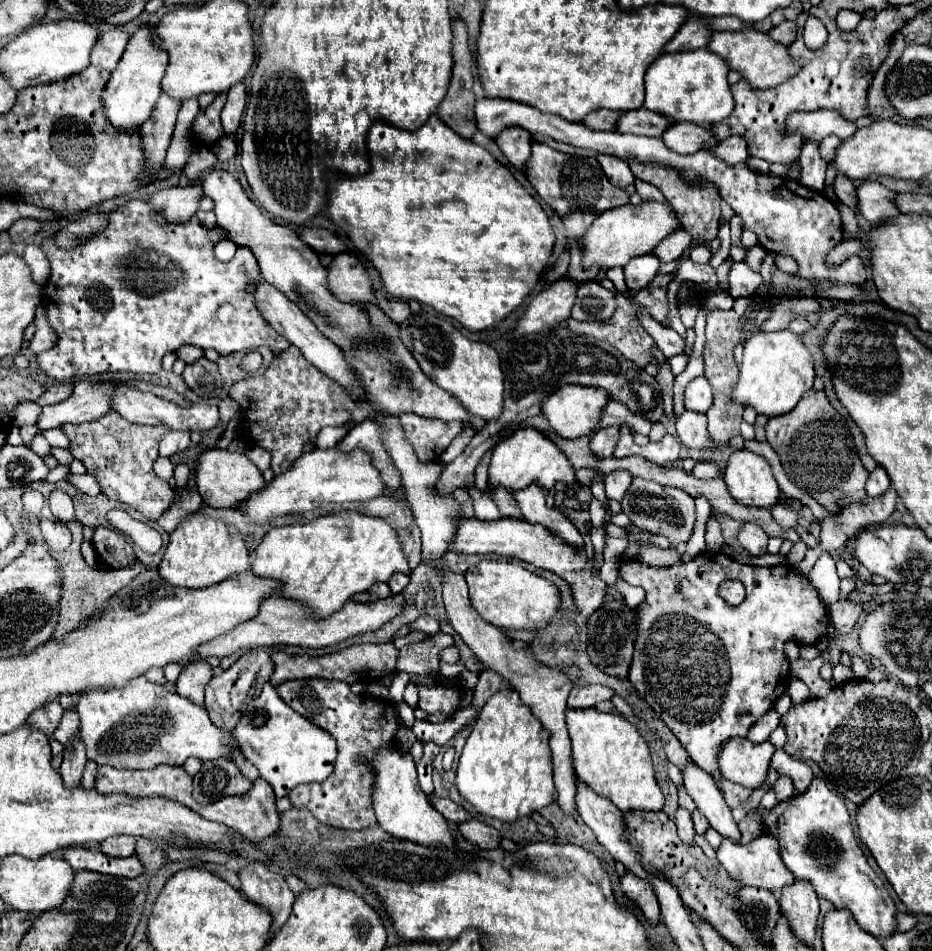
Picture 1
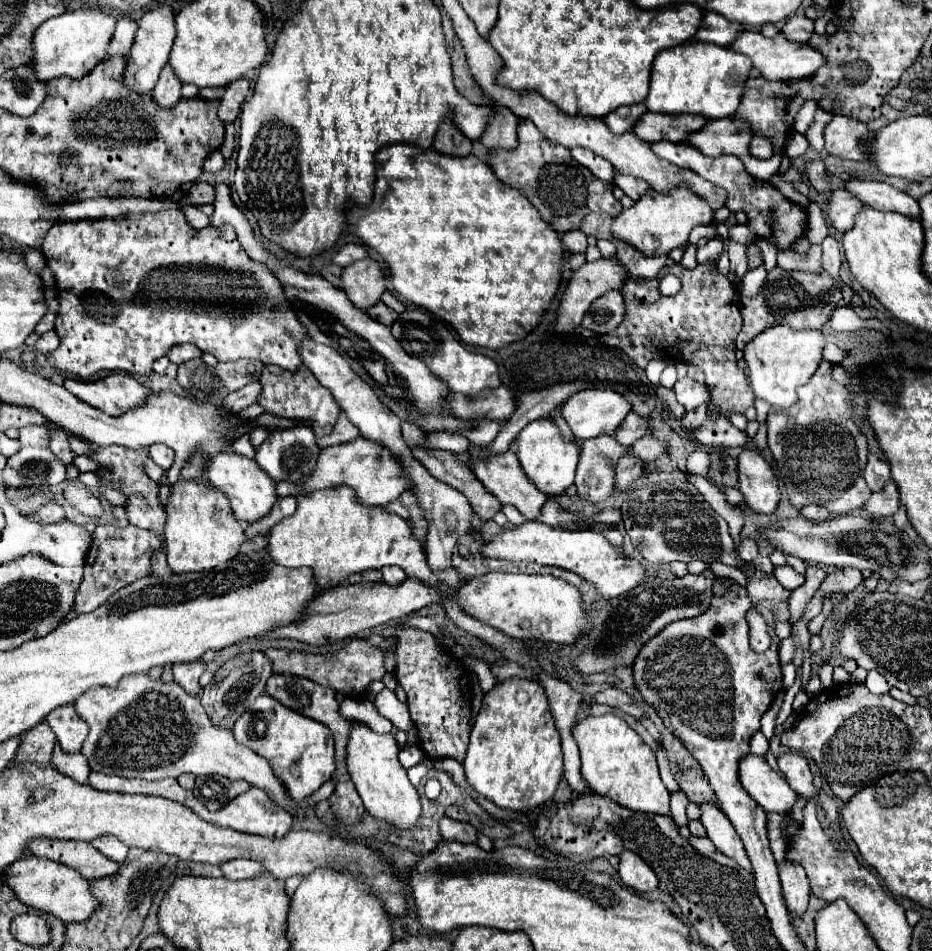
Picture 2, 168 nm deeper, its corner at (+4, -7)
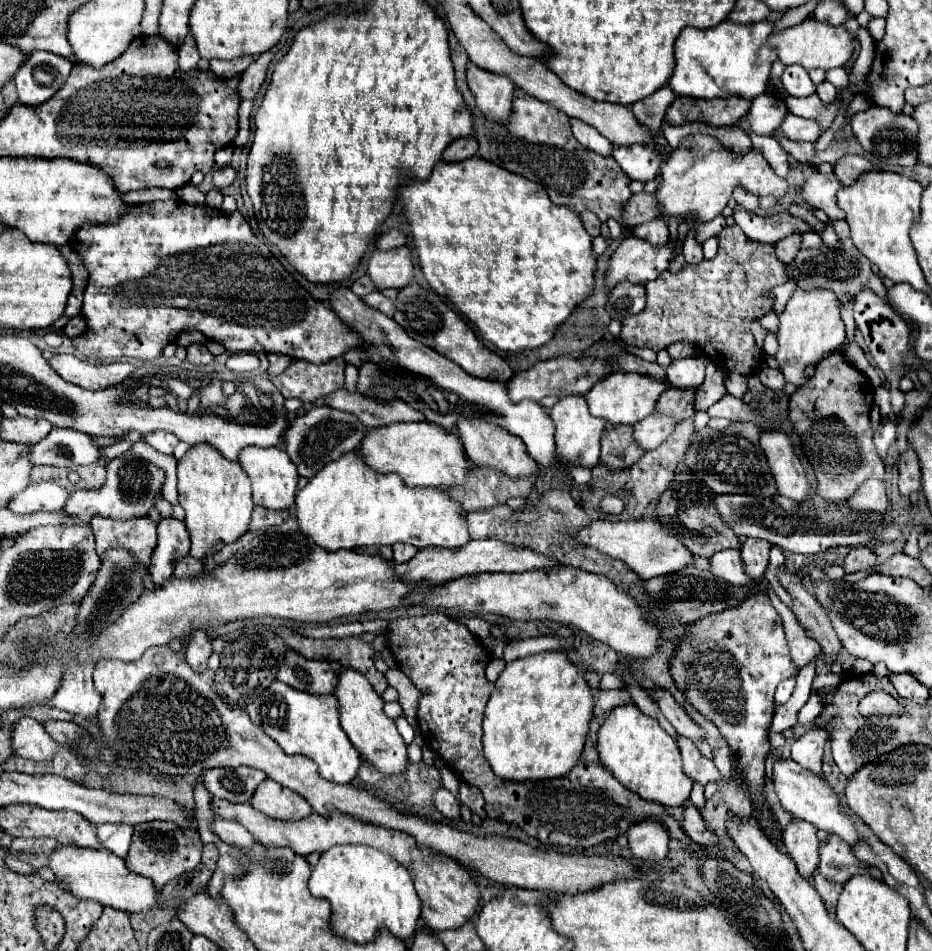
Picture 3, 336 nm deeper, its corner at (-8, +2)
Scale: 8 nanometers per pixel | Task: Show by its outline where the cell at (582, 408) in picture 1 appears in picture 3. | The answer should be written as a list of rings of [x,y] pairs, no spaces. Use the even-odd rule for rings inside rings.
[[[618,371],[604,377],[604,381],[598,381],[584,397],[590,413],[598,419],[604,419],[608,425],[634,425],[636,421],[642,421],[654,411],[656,399],[660,397],[662,391],[664,391],[664,383],[652,381],[648,375]]]

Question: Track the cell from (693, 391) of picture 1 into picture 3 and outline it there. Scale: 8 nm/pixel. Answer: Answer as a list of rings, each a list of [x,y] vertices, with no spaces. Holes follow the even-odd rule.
[[[690,357],[690,359],[676,359],[668,367],[668,381],[676,389],[692,389],[696,391],[704,381],[704,369],[708,359],[706,357]]]

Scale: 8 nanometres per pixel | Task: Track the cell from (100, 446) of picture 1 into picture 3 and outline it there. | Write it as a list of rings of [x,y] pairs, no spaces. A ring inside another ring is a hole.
[[[160,517],[158,521],[158,547],[152,553],[152,569],[150,575],[156,585],[168,579],[174,571],[174,561],[188,555],[190,541],[186,525],[174,517]]]

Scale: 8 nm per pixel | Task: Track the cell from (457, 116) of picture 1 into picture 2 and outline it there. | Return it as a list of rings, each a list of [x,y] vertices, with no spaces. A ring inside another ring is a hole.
[[[446,120],[440,126],[432,148],[444,156],[468,156],[472,152],[472,142],[450,120]]]

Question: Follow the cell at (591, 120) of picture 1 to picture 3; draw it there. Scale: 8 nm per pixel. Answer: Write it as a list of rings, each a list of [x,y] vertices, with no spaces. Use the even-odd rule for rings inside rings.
[[[660,87],[654,95],[650,95],[648,99],[644,99],[644,111],[646,111],[646,125],[658,133],[662,119],[664,119],[664,109],[668,109],[668,105],[674,101],[674,93],[668,87]]]

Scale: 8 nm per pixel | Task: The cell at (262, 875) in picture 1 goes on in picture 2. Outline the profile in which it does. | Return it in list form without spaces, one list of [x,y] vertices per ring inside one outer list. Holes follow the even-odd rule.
[[[232,860],[232,862],[224,862],[224,866],[220,866],[222,874],[230,880],[244,880],[244,878],[254,878],[264,874],[266,870],[252,860]]]

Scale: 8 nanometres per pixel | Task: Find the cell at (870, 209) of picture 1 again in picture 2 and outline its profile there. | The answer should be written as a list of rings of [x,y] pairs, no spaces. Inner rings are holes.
[[[838,188],[838,190],[832,190],[832,194],[826,200],[826,218],[836,230],[846,232],[852,228],[854,216],[862,206],[864,204],[860,204],[850,192],[846,192],[844,188],[842,190]]]

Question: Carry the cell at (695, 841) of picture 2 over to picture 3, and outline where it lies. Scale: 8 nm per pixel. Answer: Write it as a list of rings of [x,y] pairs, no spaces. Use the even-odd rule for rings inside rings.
[[[686,807],[684,811],[684,821],[682,821],[682,829],[688,833],[688,837],[700,845],[712,845],[712,847],[718,847],[720,845],[720,839],[718,835],[708,829],[706,821],[702,819],[700,811],[696,807]]]

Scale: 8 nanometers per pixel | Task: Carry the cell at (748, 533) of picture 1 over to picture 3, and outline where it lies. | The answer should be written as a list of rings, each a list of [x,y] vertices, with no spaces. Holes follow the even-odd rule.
[[[746,539],[742,543],[742,561],[748,577],[762,577],[770,559],[770,549],[768,541],[764,539]]]

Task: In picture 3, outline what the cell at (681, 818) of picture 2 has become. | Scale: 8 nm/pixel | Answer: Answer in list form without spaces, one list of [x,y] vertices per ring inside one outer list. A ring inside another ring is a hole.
[[[680,737],[678,747],[682,753],[682,761],[684,761],[684,773],[692,783],[706,785],[710,781],[716,781],[716,777],[720,777],[720,773],[716,773],[716,767],[712,765],[712,761],[708,757],[704,757],[690,739]]]

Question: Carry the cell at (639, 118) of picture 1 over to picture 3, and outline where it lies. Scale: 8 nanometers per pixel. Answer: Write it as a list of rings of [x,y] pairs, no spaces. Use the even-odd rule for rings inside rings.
[[[678,97],[666,111],[664,121],[670,125],[684,125],[692,121],[702,121],[714,127],[734,125],[744,111],[748,111],[750,101],[692,101],[688,97]]]

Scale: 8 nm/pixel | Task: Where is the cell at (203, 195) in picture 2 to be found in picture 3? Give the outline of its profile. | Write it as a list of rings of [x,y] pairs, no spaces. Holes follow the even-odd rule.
[[[222,167],[222,169],[218,169],[214,173],[212,183],[214,183],[216,189],[224,189],[224,187],[228,187],[234,181],[234,177],[236,177],[236,171],[232,167]]]

